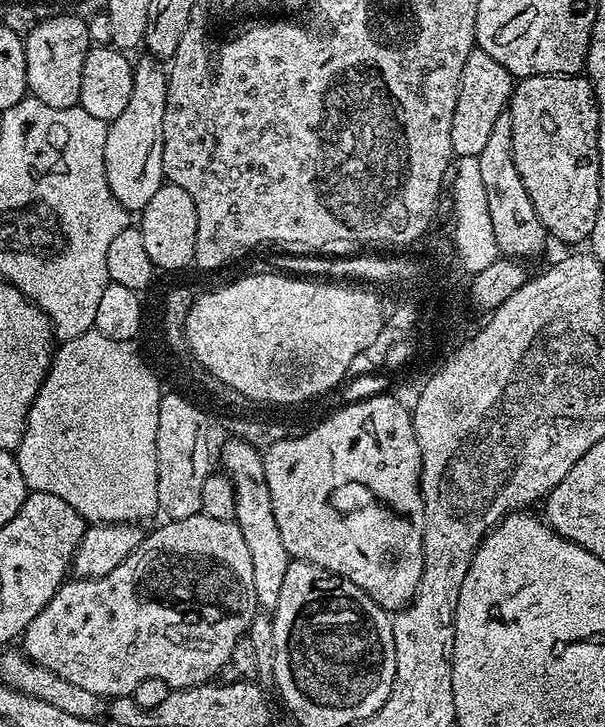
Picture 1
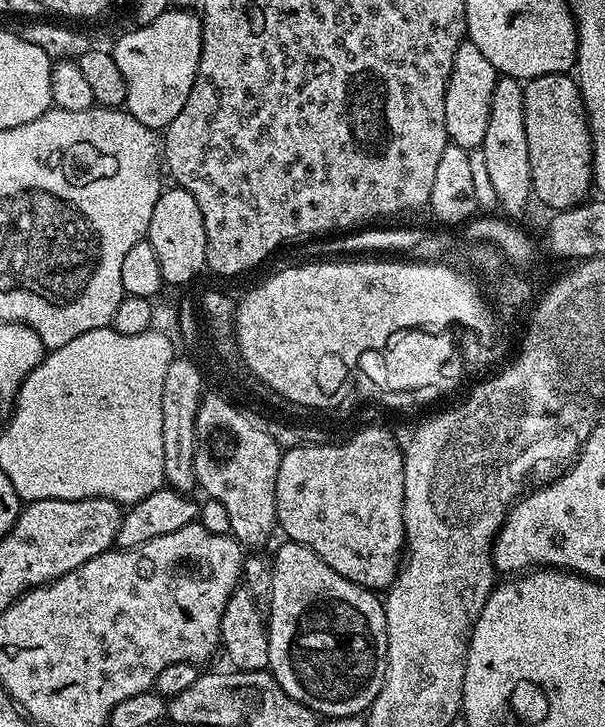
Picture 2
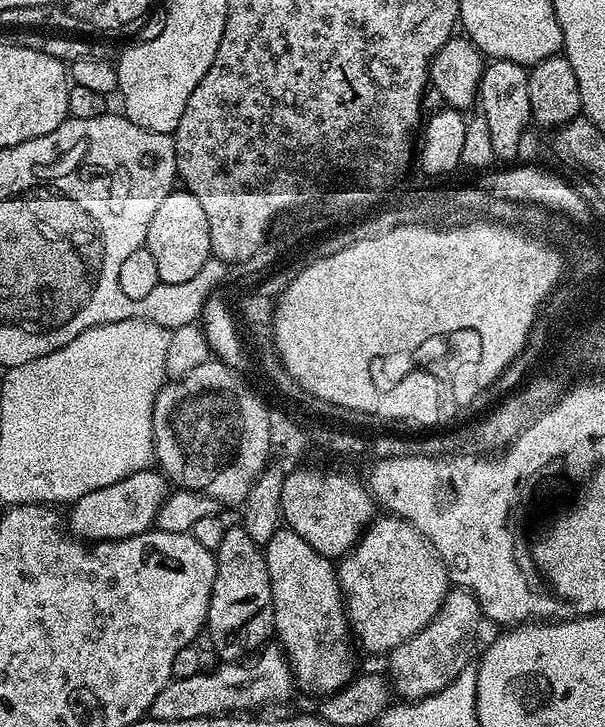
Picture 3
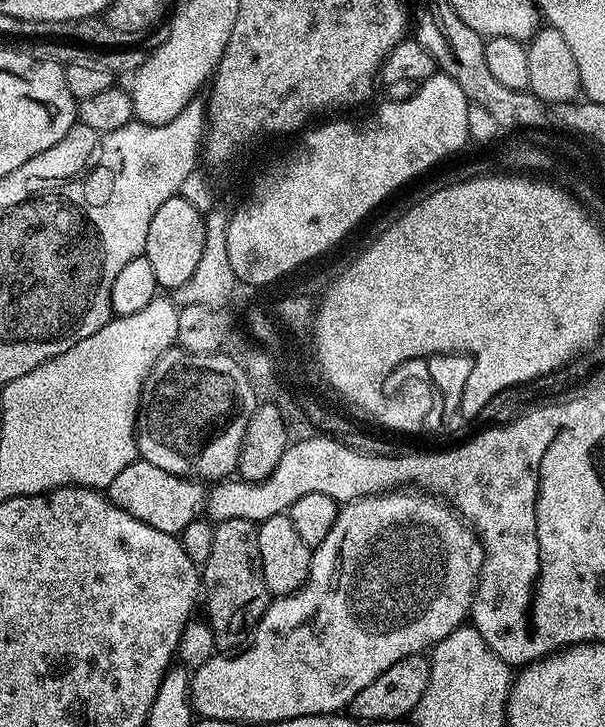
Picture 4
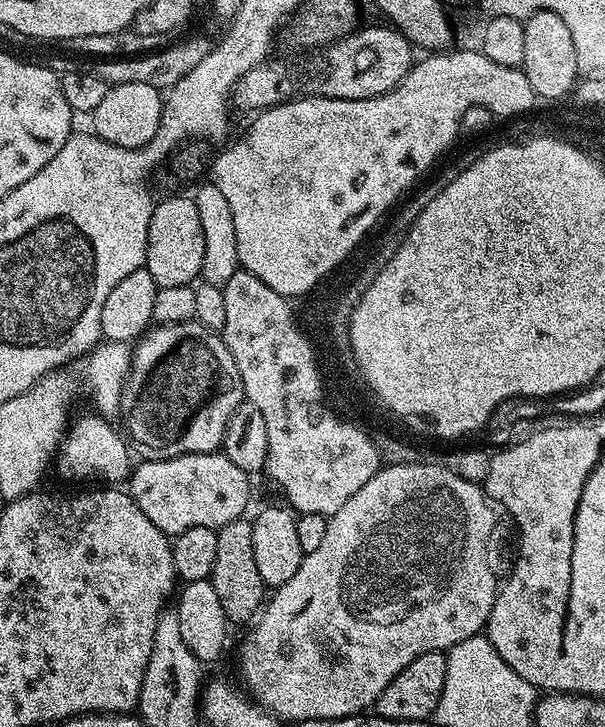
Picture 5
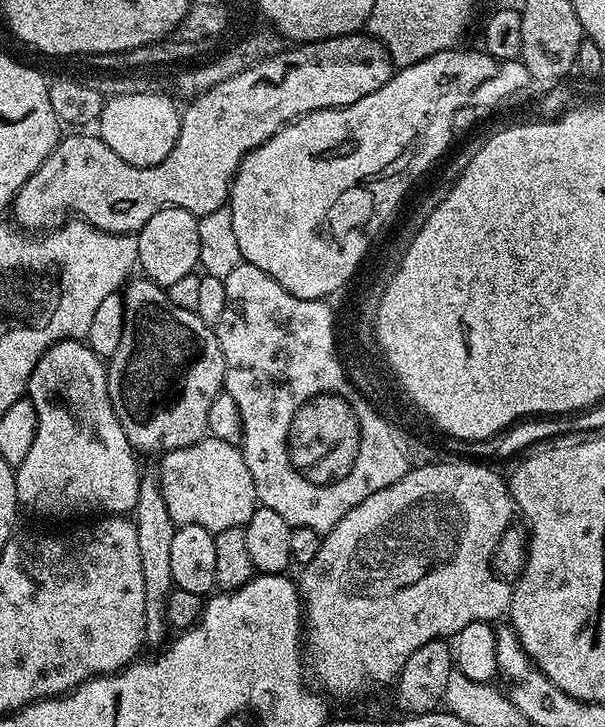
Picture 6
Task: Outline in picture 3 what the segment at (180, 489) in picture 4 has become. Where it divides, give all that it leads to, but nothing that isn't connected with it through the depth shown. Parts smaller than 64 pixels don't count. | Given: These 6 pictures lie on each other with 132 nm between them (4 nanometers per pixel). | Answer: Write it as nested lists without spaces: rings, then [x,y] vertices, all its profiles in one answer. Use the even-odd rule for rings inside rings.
[[[151,467],[130,474],[110,486],[102,486],[73,500],[66,512],[66,528],[71,535],[88,542],[121,540],[149,531],[168,497],[170,484],[159,471]],[[153,471],[153,472],[152,472]]]

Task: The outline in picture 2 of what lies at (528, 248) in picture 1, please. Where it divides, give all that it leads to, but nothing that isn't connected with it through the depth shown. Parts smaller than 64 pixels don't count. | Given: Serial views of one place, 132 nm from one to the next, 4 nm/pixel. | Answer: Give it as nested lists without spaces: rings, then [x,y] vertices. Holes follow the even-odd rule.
[[[500,78],[496,81],[482,153],[485,156],[490,183],[494,186],[494,194],[499,200],[499,207],[504,207],[508,212],[522,211],[532,196],[532,175],[524,121],[524,84],[515,78]]]

